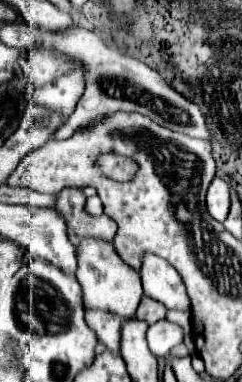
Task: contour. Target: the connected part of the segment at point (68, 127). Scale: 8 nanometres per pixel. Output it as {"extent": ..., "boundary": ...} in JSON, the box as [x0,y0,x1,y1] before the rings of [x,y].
{"extent":[55,27,211,141],"boundary":[[[75,27],[71,29],[71,33],[63,33],[63,37],[55,37],[55,47],[63,49],[63,53],[71,53],[71,57],[77,57],[77,61],[83,61],[83,65],[87,65],[85,93],[77,101],[75,113],[55,133],[55,139],[67,139],[97,115],[115,113],[115,111],[137,111],[137,113],[149,115],[155,123],[171,131],[185,133],[189,137],[207,139],[207,141],[211,139],[205,117],[195,101],[171,89],[171,85],[167,85],[167,81],[155,69],[147,67],[145,63],[137,61],[127,53],[121,53],[117,47],[107,45],[95,33]]]}

